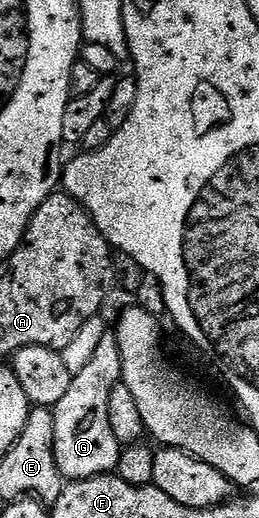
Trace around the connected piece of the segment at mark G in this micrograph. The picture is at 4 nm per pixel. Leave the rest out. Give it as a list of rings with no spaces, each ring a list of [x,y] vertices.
[[[106,334],[95,350],[95,358],[74,372],[71,387],[56,406],[51,409],[55,418],[55,462],[66,481],[86,480],[103,476],[116,469],[121,457],[122,444],[111,430],[111,418],[107,418],[107,402],[111,390],[121,383],[121,355],[116,335]]]

